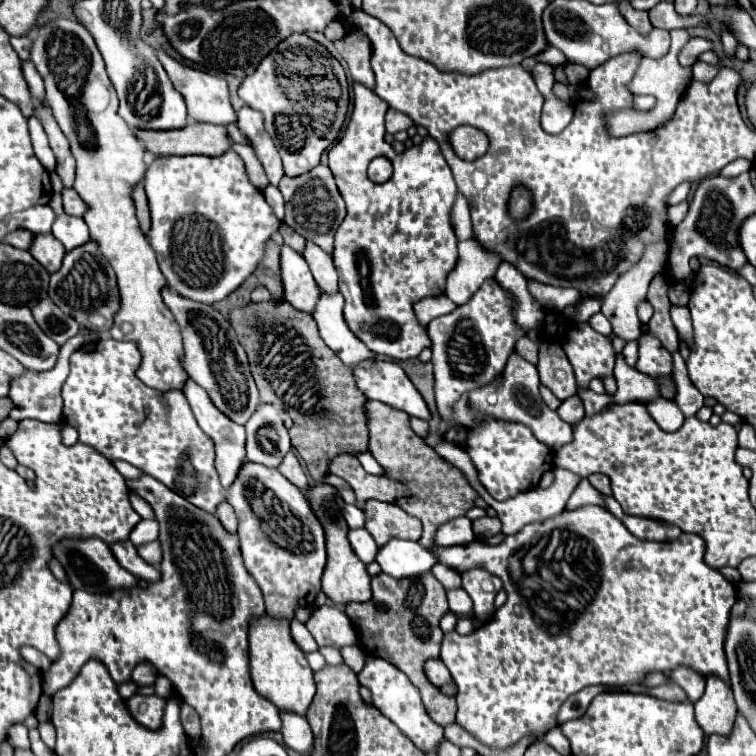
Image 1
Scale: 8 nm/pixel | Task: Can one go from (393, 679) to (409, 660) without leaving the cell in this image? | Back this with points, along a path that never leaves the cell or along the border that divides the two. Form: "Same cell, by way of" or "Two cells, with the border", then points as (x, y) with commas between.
Two cells, with the border (368, 654), (380, 659), (386, 659), (386, 661), (395, 665), (402, 673), (408, 676), (408, 679), (418, 688), (424, 709), (431, 719)

